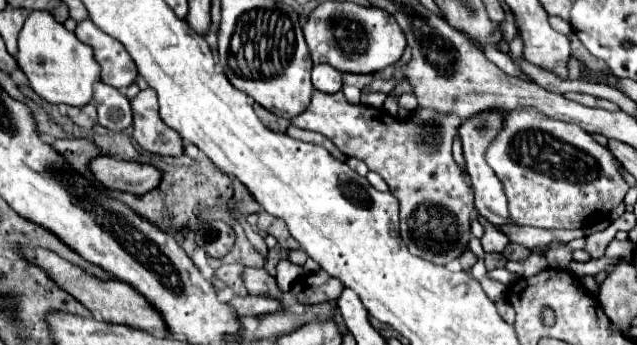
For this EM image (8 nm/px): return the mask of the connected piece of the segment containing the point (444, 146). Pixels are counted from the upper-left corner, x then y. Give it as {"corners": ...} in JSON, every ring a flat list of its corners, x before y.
{"corners":[[313,91,311,105,309,105,301,115,293,117,291,123,297,125,297,127,301,127,301,129,309,129,309,131,323,133,325,137,329,137,329,139,337,145,337,149,339,149,341,153,345,153,347,157,357,157,357,159,365,161,367,167,369,167,369,171,375,171,375,173,379,173,379,175,385,179,385,183,389,185,389,191,399,199,399,205,401,205,401,239,405,241,405,245,409,247,409,251,411,251,413,255,417,255,417,257,421,257,421,259,427,259,427,261,431,261,431,263,435,263,435,265,445,265,445,263,457,259,457,257,463,253,463,249,465,249,467,243,469,243,469,215,471,215,471,211,475,209,475,203,473,203,473,189,465,183,463,171,461,171,461,167,455,163,453,151,451,151,453,137,457,135,457,127,461,125,461,119,459,119,457,115,441,115,441,113,435,113,435,111,429,111,429,109,415,109,413,115,407,117,407,121,399,121,399,119,391,117,385,109,373,109,373,107,365,107,365,105,351,105,351,103,347,103,343,91,337,91,337,93]]}

